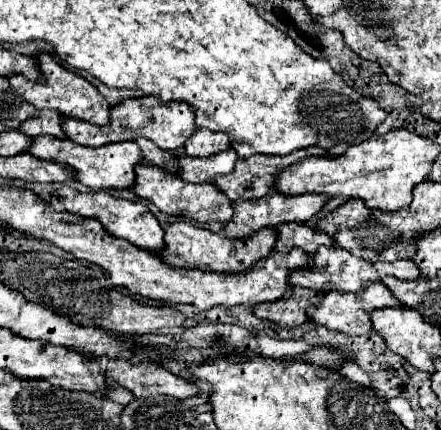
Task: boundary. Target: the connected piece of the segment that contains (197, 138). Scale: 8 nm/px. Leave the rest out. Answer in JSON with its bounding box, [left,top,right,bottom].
[185,129,229,157]

